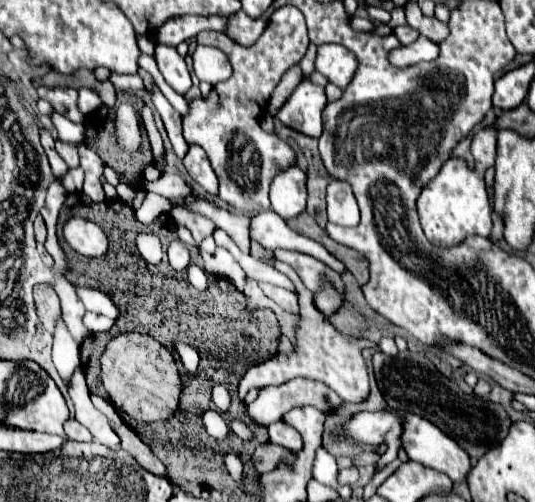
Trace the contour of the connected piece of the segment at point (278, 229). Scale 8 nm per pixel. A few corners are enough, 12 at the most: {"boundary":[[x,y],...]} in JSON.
{"boundary":[[273,211],[253,215],[249,235],[265,249],[301,251],[337,273],[323,245],[289,229]]}

